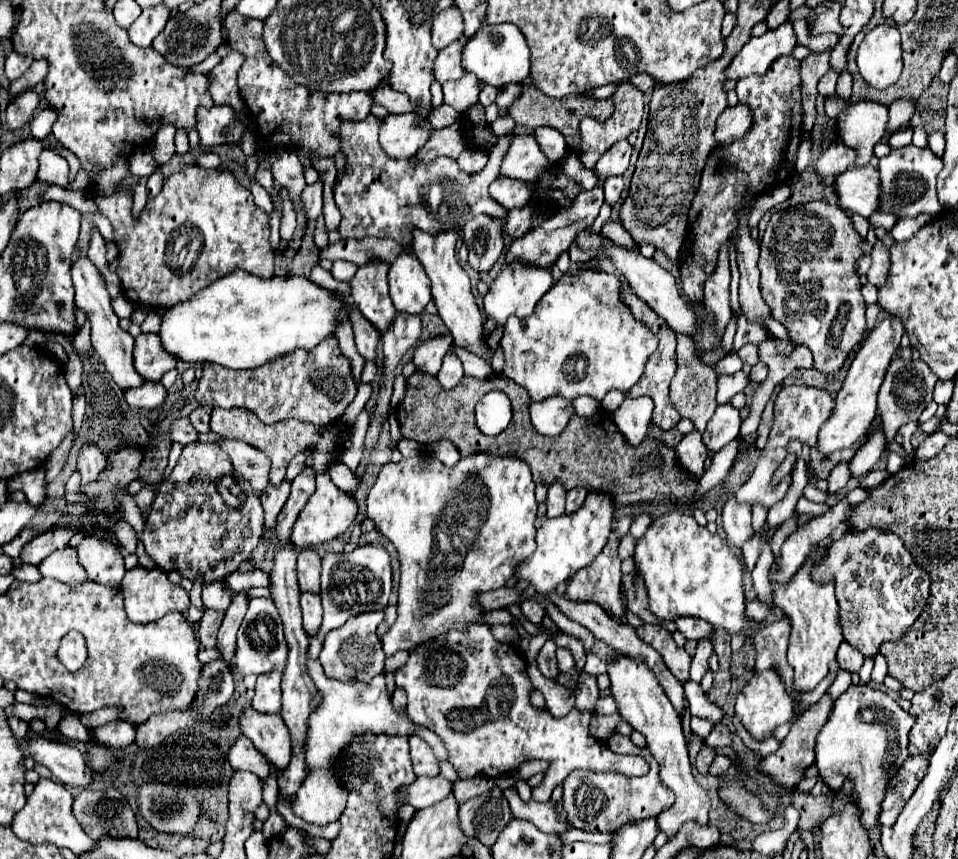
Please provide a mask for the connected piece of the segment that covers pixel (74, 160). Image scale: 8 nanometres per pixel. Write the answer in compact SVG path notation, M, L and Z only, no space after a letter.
M59 144L51 145L50 149L56 150L67 160L69 164L69 183L72 183L75 179L75 175L81 168L80 160L71 151L63 149Z

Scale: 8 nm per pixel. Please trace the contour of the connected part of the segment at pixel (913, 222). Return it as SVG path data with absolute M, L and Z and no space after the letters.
M917 216L917 218L901 218L897 220L897 224L891 228L891 236L895 238L895 242L907 242L921 226L925 226L927 222L931 222L933 216Z

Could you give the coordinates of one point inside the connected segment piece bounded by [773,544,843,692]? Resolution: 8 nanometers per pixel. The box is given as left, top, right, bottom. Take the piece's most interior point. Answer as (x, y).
(813, 610)

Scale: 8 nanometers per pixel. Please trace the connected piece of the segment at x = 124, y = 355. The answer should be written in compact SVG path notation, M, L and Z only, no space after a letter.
M81 256L81 258L77 258L77 262L73 262L71 276L73 276L73 288L75 288L75 306L79 310L83 310L91 322L91 342L93 342L95 352L103 360L107 372L113 376L117 386L121 386L121 390L143 386L145 378L133 366L133 340L135 338L129 332L121 330L119 318L111 308L111 298L107 294L105 284L99 280L99 272L97 272L95 264L89 258Z

